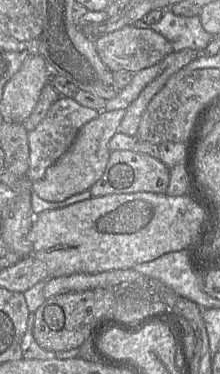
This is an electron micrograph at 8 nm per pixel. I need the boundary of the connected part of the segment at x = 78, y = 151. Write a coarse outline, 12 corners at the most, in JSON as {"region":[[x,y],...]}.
{"region":[[124,109],[100,114],[33,182],[48,202],[89,190],[104,174]]}

